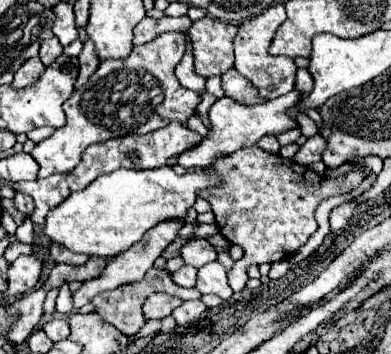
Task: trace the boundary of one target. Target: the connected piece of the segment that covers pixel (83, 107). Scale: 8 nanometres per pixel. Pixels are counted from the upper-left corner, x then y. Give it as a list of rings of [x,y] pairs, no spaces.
[[[162,33],[148,43],[134,47],[126,59],[102,61],[96,73],[64,103],[68,123],[32,149],[30,155],[40,163],[38,177],[44,179],[54,173],[72,171],[80,163],[80,155],[88,145],[136,133],[136,121],[138,133],[156,131],[172,121],[186,125],[196,113],[200,95],[182,87],[174,75],[174,67],[182,55],[184,35]]]

